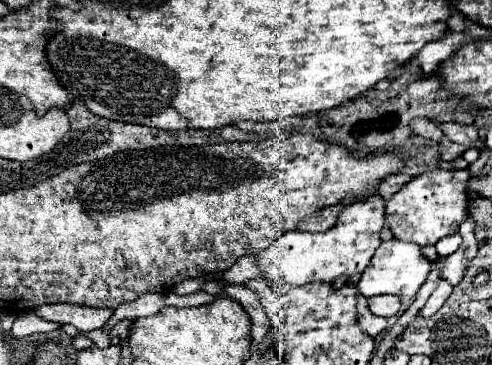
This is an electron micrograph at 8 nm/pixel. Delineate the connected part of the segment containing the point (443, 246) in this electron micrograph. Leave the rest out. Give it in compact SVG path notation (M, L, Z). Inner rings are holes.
M454 233L454 235L448 235L448 237L440 239L440 241L436 243L436 251L438 251L440 257L446 257L446 255L454 253L454 251L460 247L460 243L462 243L460 233Z

